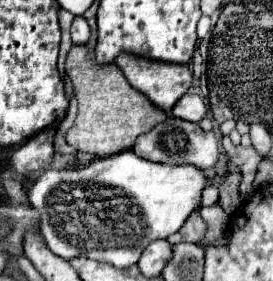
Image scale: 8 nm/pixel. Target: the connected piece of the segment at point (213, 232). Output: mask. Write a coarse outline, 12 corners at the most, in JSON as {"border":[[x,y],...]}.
{"border":[[219,204],[201,208],[207,234],[201,244],[225,232],[227,218]]}

